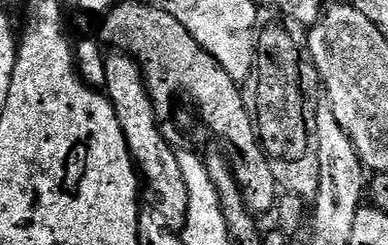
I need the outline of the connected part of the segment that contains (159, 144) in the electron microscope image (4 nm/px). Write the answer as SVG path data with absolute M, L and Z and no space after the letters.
M116 50L111 54L104 57L106 80L102 87L103 91L114 106L118 126L122 126L126 146L130 150L139 175L147 191L149 188L153 198L156 199L155 211L159 212L163 220L173 229L183 229L189 209L189 191L181 167L178 166L177 149L168 145L168 140L164 137L165 129L156 121L156 111L148 93L148 86L144 82L144 76L140 72L140 65L123 50Z

